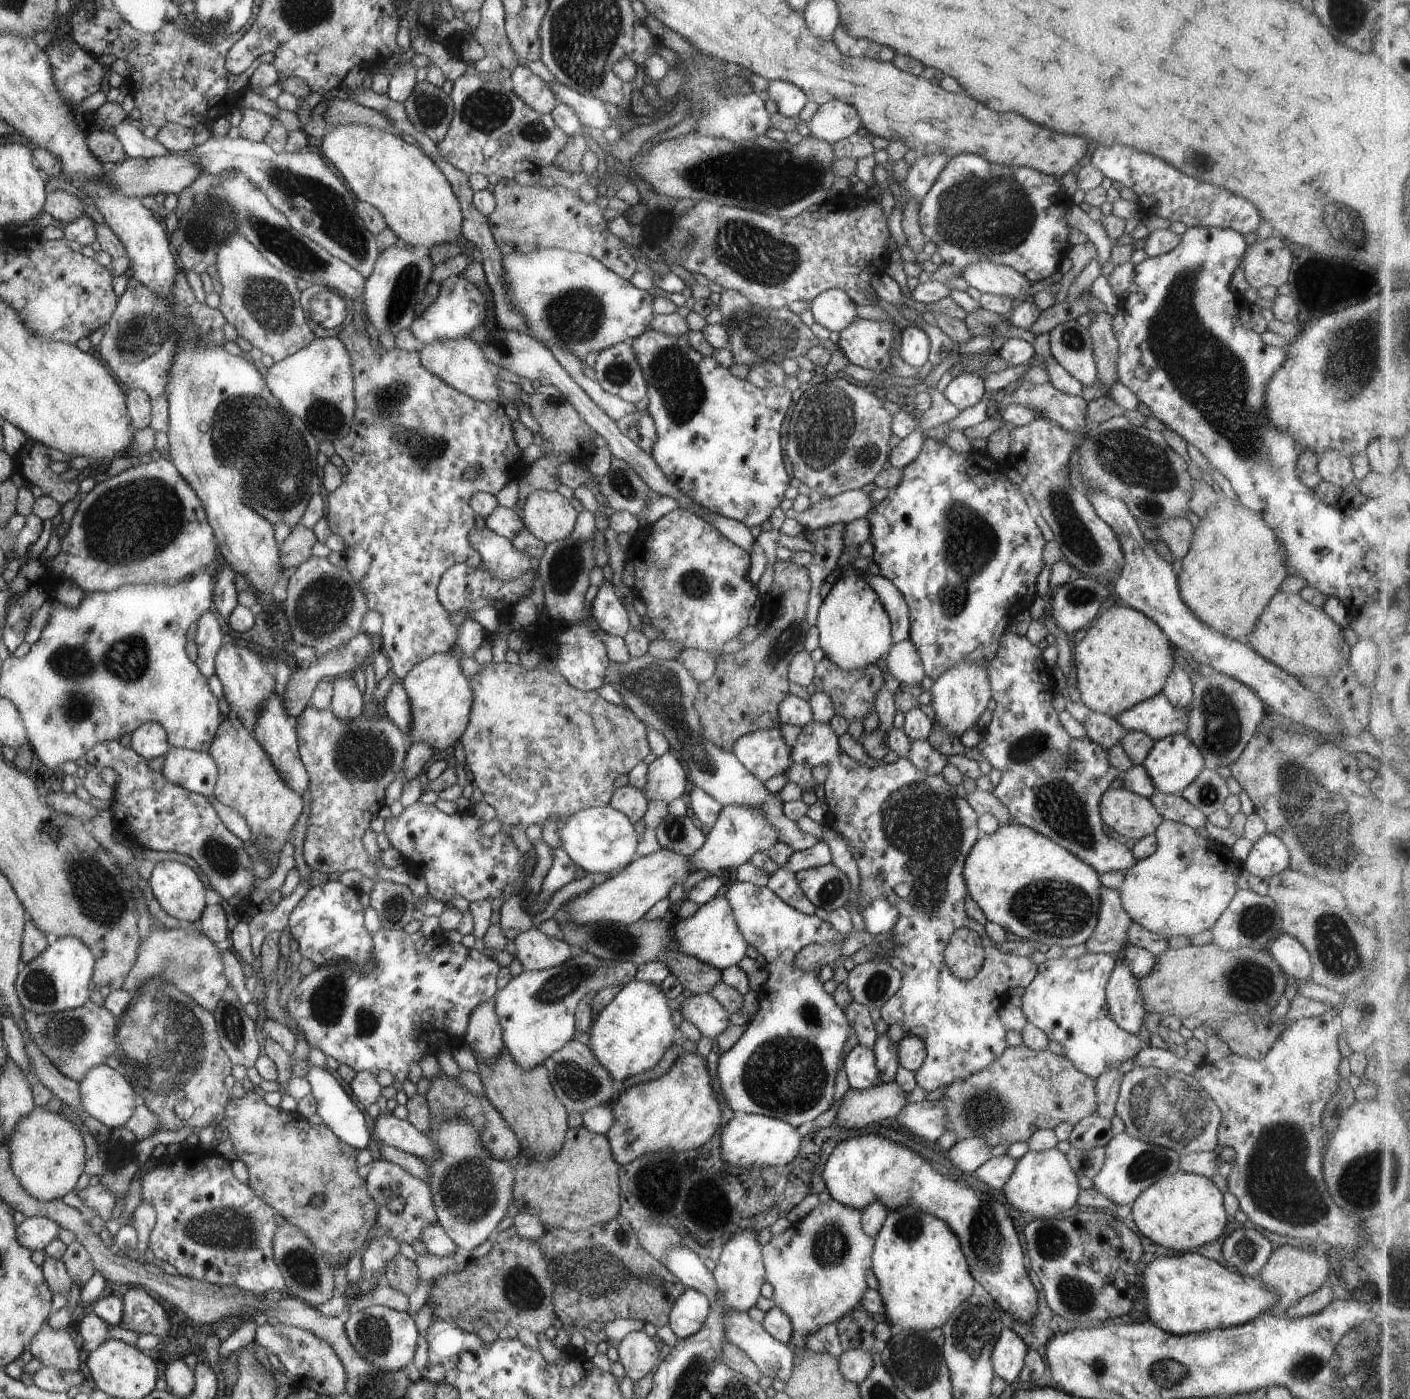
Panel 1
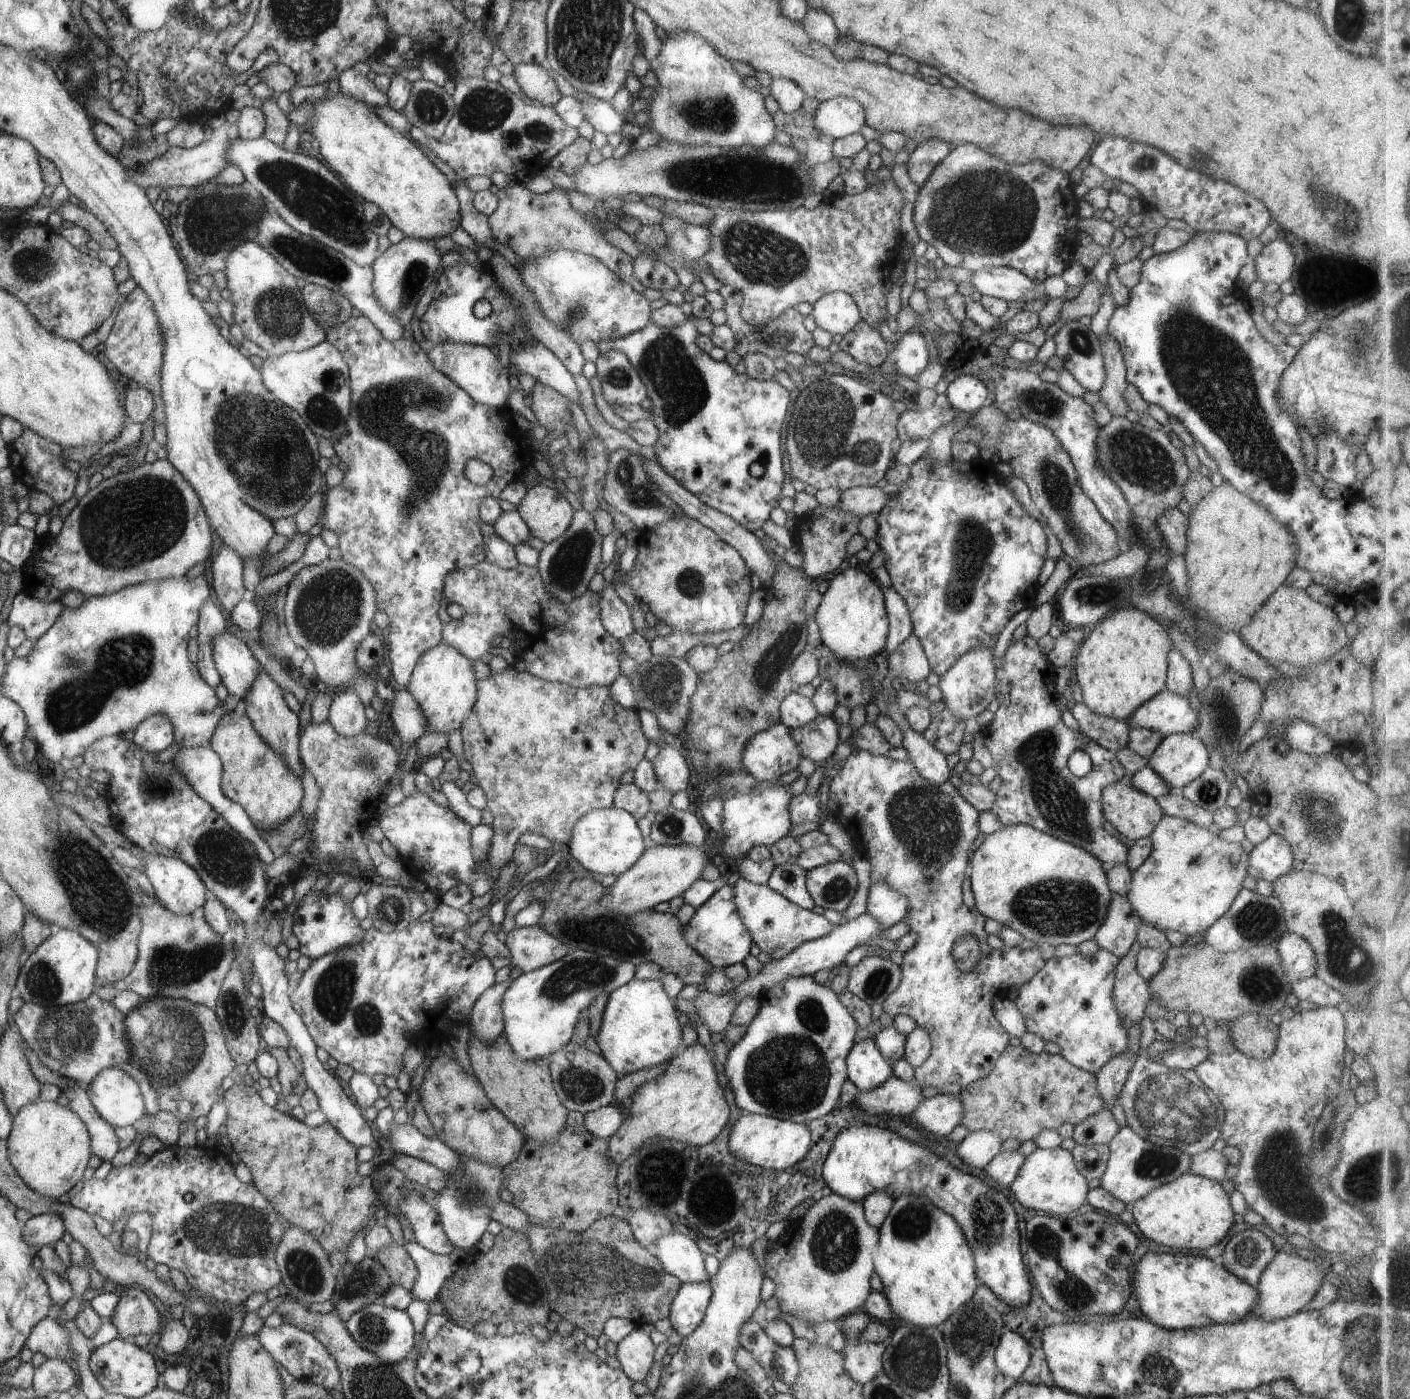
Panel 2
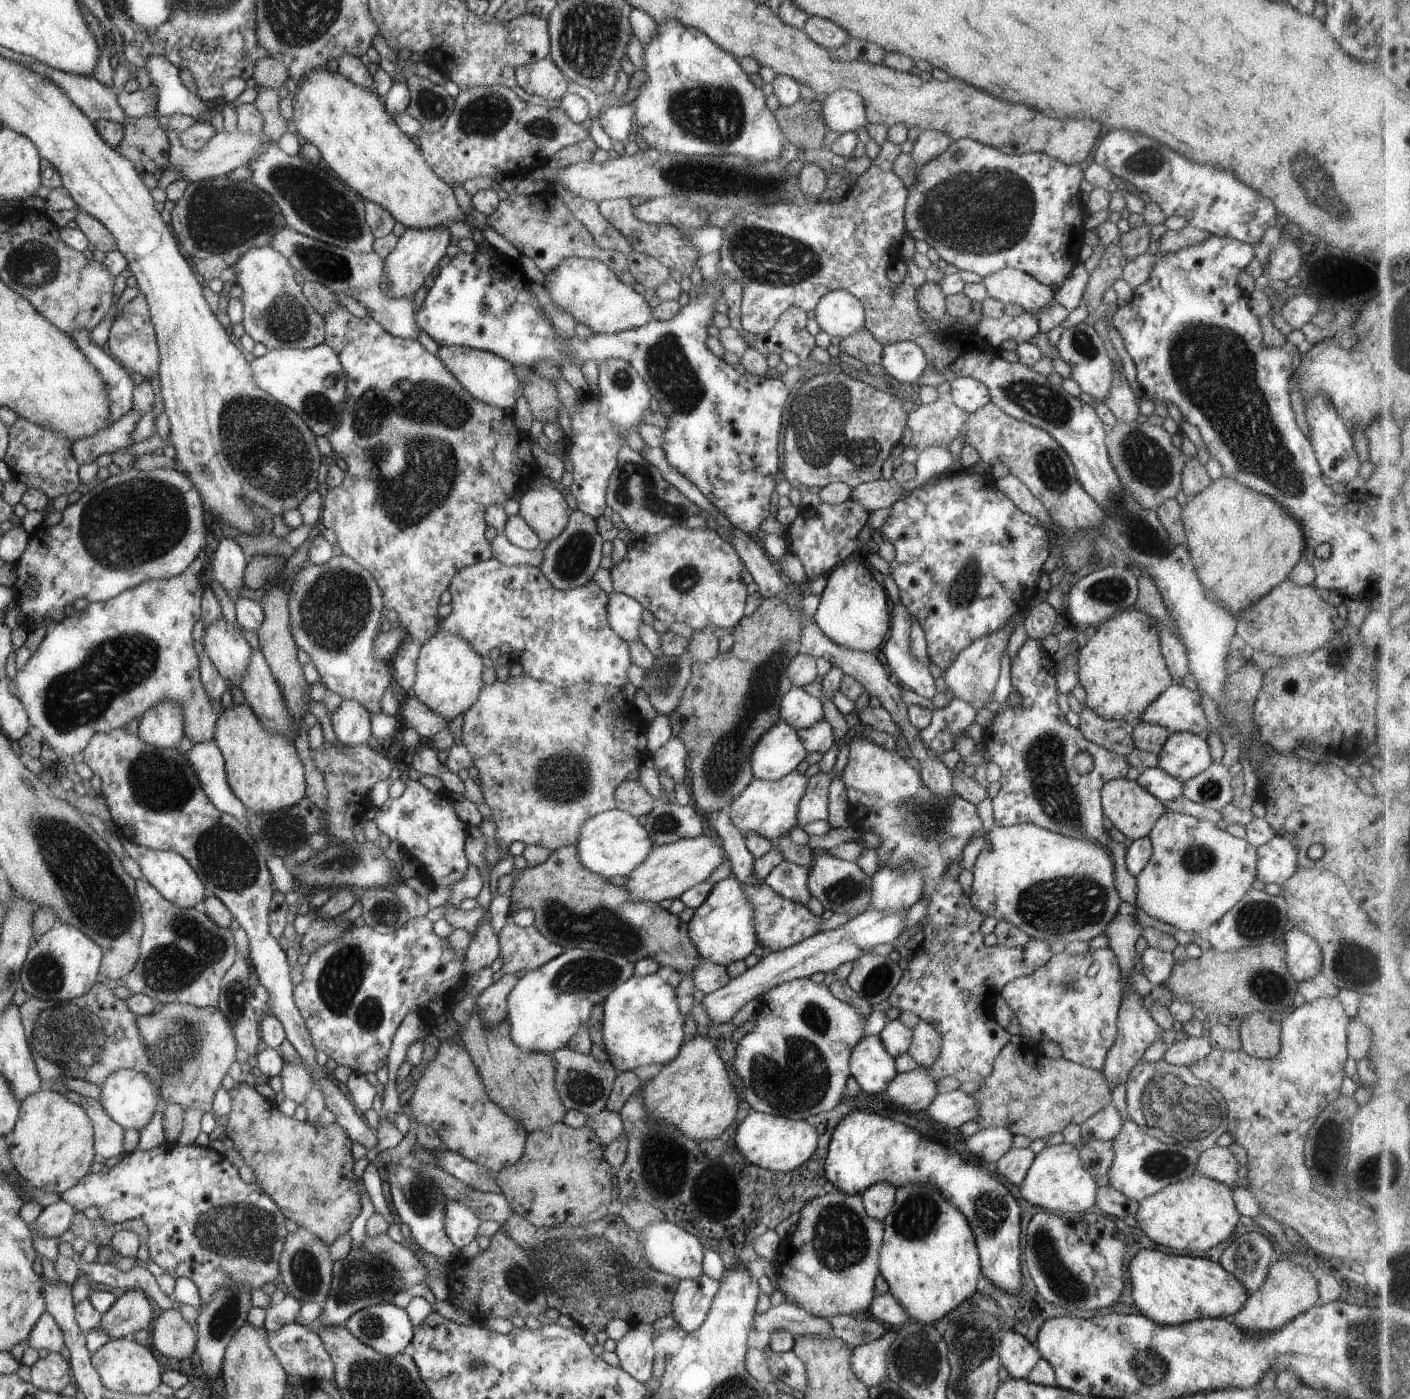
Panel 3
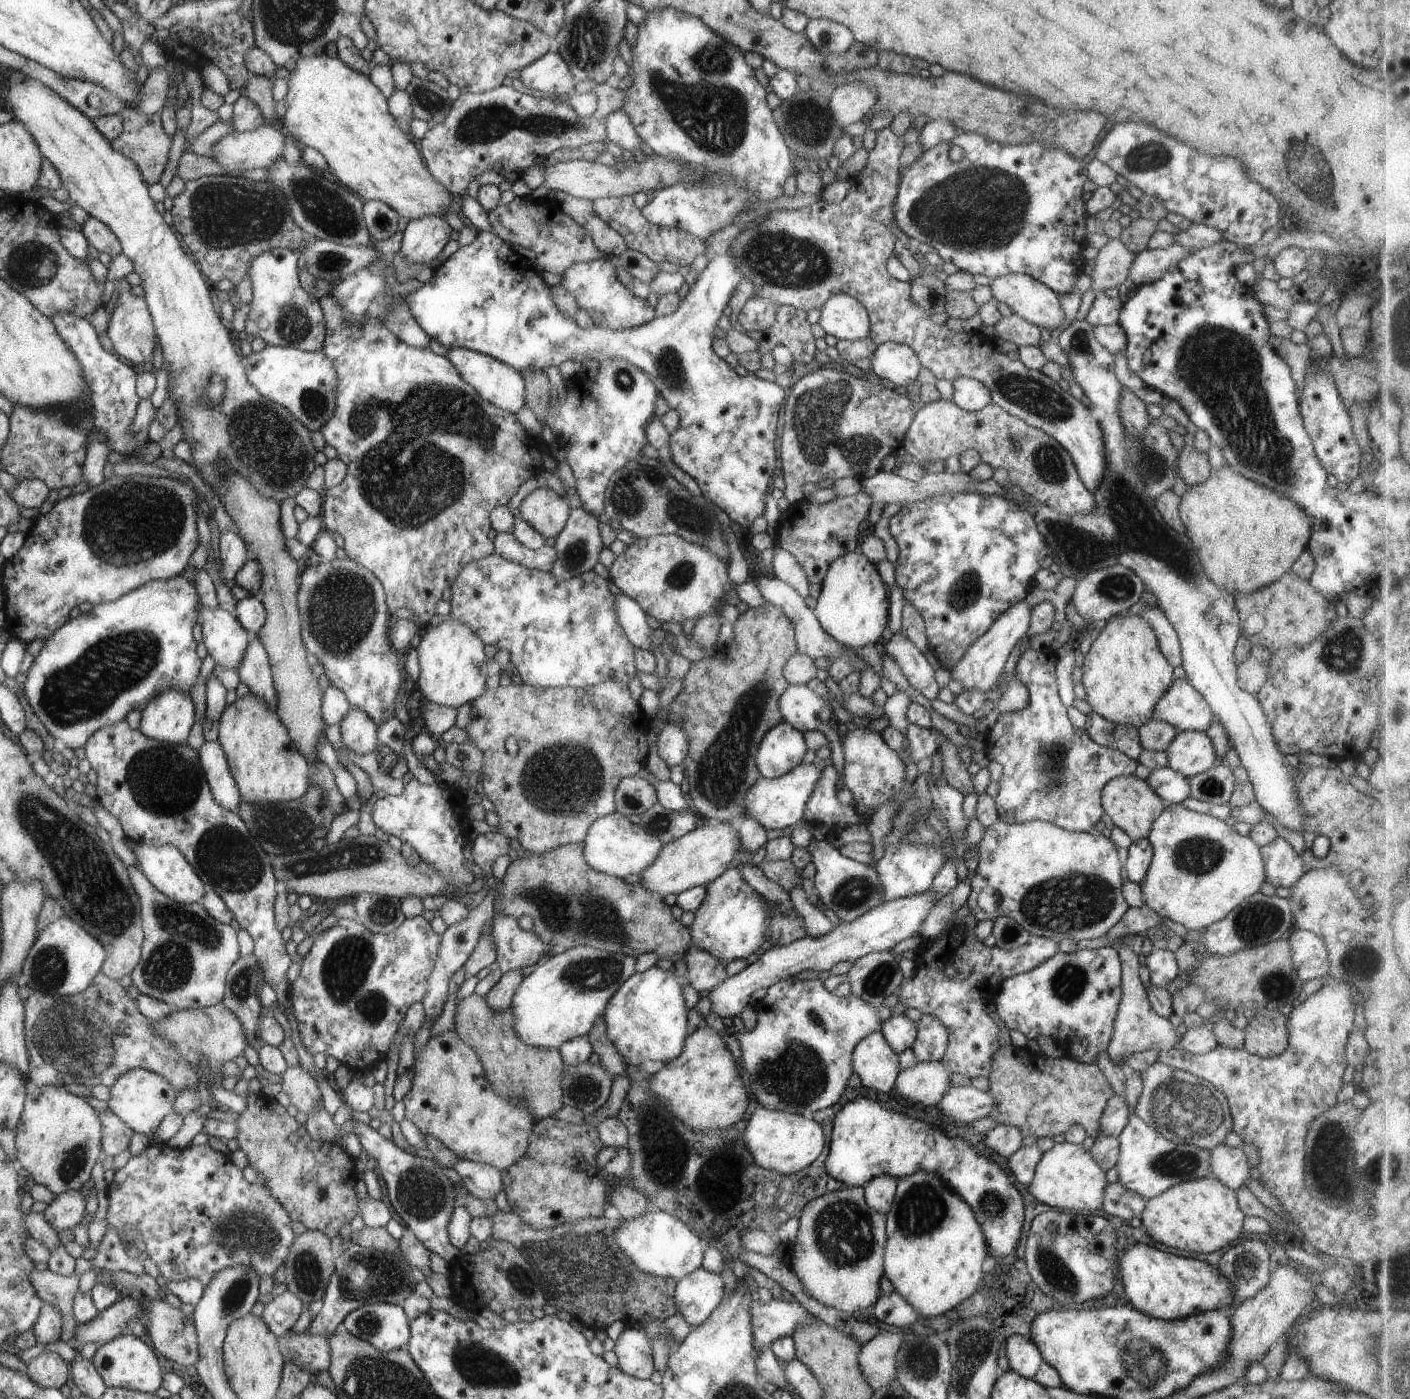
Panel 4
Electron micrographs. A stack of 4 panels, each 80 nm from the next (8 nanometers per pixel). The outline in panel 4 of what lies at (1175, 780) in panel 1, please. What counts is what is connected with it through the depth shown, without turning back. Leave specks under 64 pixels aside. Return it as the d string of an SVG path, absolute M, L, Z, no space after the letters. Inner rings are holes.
M1180 731L1165 753L1167 766L1189 779L1218 762L1210 738L1200 731Z

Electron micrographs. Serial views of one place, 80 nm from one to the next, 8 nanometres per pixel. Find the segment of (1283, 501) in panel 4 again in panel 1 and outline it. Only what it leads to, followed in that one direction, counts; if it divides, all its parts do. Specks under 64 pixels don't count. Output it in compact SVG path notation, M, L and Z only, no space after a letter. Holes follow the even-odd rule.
M1223 495L1218 496L1217 502L1211 506L1207 515L1201 519L1199 526L1193 529L1192 546L1188 554L1182 559L1181 570L1177 575L1180 596L1186 603L1186 606L1194 613L1194 616L1199 618L1206 626L1212 627L1215 631L1227 636L1229 639L1243 643L1247 642L1247 636L1256 626L1262 611L1266 608L1270 599L1279 591L1279 586L1282 584L1282 581L1288 576L1285 566L1284 546L1279 542L1271 527L1259 516L1260 515L1257 515L1255 512L1248 510L1240 501L1234 502Z

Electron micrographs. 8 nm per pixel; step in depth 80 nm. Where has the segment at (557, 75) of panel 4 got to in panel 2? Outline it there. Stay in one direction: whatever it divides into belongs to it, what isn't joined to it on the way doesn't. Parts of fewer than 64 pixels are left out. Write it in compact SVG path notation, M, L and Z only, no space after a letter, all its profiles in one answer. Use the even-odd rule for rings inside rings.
M520 63L513 65L513 69L518 86L534 103L543 107L553 107L561 100L561 91L544 65Z

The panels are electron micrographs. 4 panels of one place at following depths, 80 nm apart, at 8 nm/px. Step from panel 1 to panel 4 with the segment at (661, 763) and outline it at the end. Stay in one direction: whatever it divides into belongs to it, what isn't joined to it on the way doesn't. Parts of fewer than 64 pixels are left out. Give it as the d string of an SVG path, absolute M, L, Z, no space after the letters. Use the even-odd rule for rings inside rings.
M668 722L657 742L658 756L670 766L681 765L688 754L688 737L680 724Z

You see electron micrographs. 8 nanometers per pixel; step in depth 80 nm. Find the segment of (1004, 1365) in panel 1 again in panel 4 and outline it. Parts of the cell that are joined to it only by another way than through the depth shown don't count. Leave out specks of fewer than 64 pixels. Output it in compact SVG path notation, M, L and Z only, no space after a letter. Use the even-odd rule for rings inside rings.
M1022 1335L1007 1337L1004 1352L1008 1357L1009 1370L1027 1379L1032 1379L1044 1362L1034 1341L1024 1338Z

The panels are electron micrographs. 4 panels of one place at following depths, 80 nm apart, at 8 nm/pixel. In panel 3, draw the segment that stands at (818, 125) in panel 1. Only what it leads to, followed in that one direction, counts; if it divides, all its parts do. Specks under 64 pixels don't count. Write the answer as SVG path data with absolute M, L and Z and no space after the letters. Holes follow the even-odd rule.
M844 89L824 98L821 115L829 130L840 134L855 132L868 124L863 98L857 92Z

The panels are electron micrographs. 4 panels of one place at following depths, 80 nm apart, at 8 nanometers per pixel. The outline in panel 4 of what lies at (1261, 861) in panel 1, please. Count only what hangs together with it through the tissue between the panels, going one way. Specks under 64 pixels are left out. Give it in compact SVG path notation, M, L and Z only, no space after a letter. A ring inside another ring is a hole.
M1283 837L1263 846L1261 855L1265 860L1265 881L1276 889L1292 886L1304 874L1303 858Z

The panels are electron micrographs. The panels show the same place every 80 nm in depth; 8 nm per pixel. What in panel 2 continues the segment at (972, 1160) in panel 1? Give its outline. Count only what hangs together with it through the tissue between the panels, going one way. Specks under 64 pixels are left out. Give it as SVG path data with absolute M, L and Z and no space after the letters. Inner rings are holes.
M972 1131L958 1144L956 1154L967 1165L981 1169L1000 1153L1003 1141L997 1134L988 1131Z

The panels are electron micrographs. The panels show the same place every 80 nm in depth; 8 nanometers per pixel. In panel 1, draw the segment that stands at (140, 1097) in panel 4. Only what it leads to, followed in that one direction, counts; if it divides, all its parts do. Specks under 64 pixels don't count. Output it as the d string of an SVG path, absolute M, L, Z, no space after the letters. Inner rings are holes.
M104 1063L94 1065L78 1084L79 1097L85 1112L111 1130L126 1123L132 1116L134 1106L142 1104L142 1100L136 1096L133 1080L128 1080L121 1069L112 1068Z

